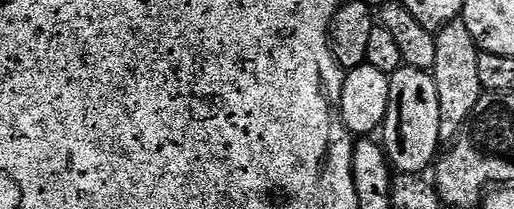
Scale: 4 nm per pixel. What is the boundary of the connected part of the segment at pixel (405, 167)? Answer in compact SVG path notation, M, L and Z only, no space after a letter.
M403 65L397 73L390 76L388 109L380 128L380 142L389 166L395 172L403 175L422 175L431 170L432 164L439 158L443 140L440 137L440 97L436 94L436 81L430 71Z

